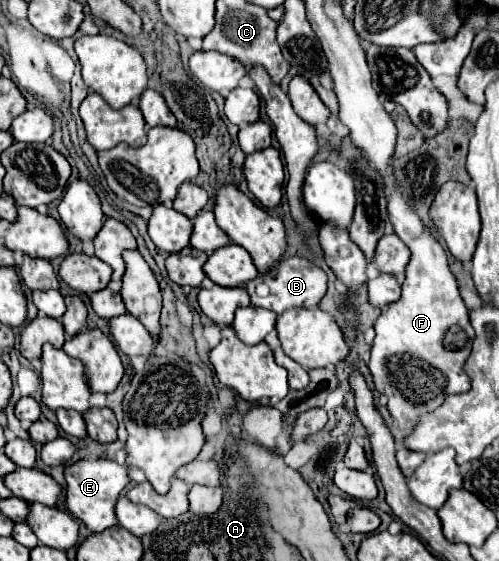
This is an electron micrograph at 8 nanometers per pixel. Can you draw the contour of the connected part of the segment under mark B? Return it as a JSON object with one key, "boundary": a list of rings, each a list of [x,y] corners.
{"boundary":[[[297,256],[281,260],[273,272],[259,274],[255,280],[251,280],[247,284],[251,304],[273,310],[277,314],[283,314],[285,310],[291,310],[291,308],[307,308],[307,310],[317,308],[317,304],[325,296],[325,290],[327,290],[325,272],[321,268],[317,268],[313,262],[309,262],[305,258],[297,258]]]}

